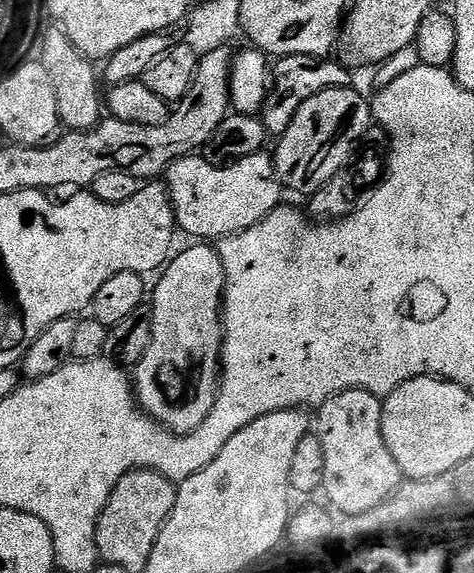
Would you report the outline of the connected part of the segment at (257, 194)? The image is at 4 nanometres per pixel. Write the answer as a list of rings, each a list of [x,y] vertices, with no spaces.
[[[268,152],[251,154],[231,164],[217,164],[204,156],[179,158],[167,172],[166,185],[172,201],[176,225],[183,233],[185,230],[192,240],[212,240],[208,238],[219,240],[241,234],[254,228],[262,220],[266,220],[270,212],[274,212],[282,205],[280,178],[276,174],[273,155]]]

